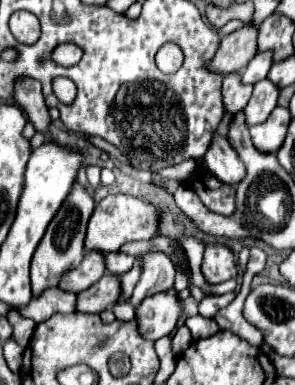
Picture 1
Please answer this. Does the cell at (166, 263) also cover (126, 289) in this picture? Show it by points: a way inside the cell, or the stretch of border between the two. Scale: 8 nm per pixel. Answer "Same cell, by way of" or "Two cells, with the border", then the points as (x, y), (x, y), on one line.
Two cells, with the border (130, 301), (134, 288), (136, 287), (136, 284), (138, 283), (141, 274), (141, 262), (138, 260)

